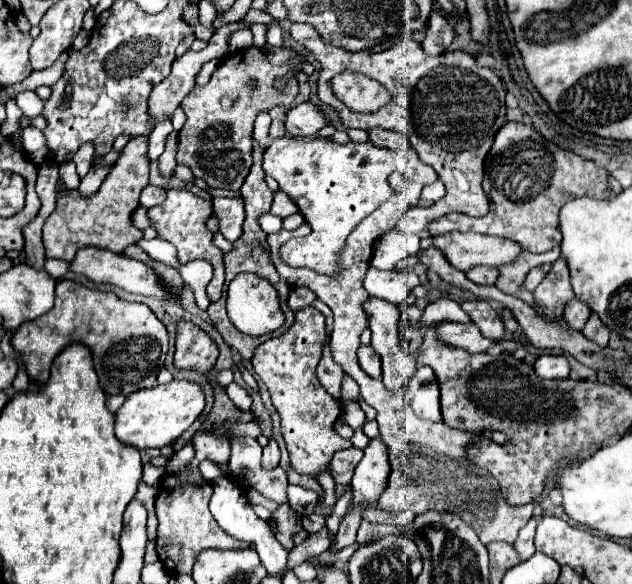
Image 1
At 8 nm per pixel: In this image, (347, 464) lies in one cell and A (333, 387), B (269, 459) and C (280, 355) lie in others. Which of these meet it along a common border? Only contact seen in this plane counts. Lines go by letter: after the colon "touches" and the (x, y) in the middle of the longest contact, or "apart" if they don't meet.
A: apart
B: apart
C: touches (334, 453)

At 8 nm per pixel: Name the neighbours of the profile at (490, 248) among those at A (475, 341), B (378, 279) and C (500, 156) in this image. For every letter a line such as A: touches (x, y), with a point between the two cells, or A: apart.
A: apart
B: apart
C: touches (483, 233)

